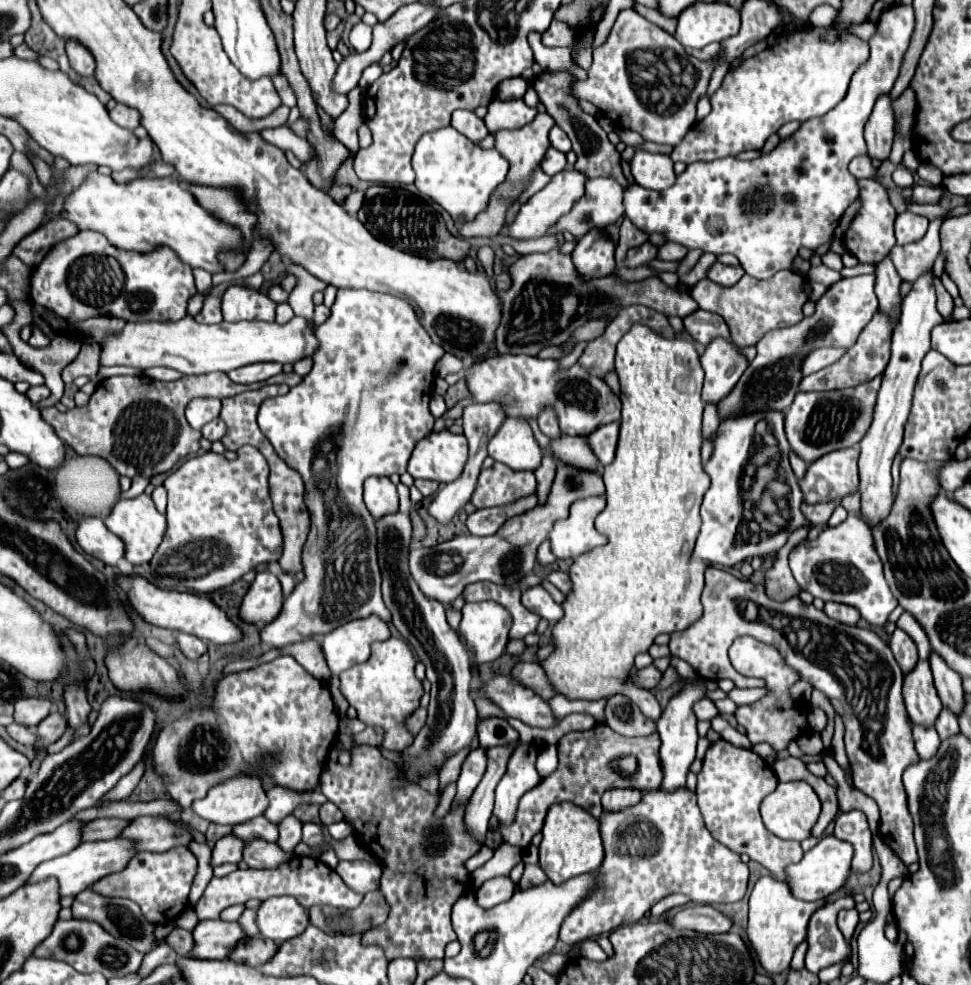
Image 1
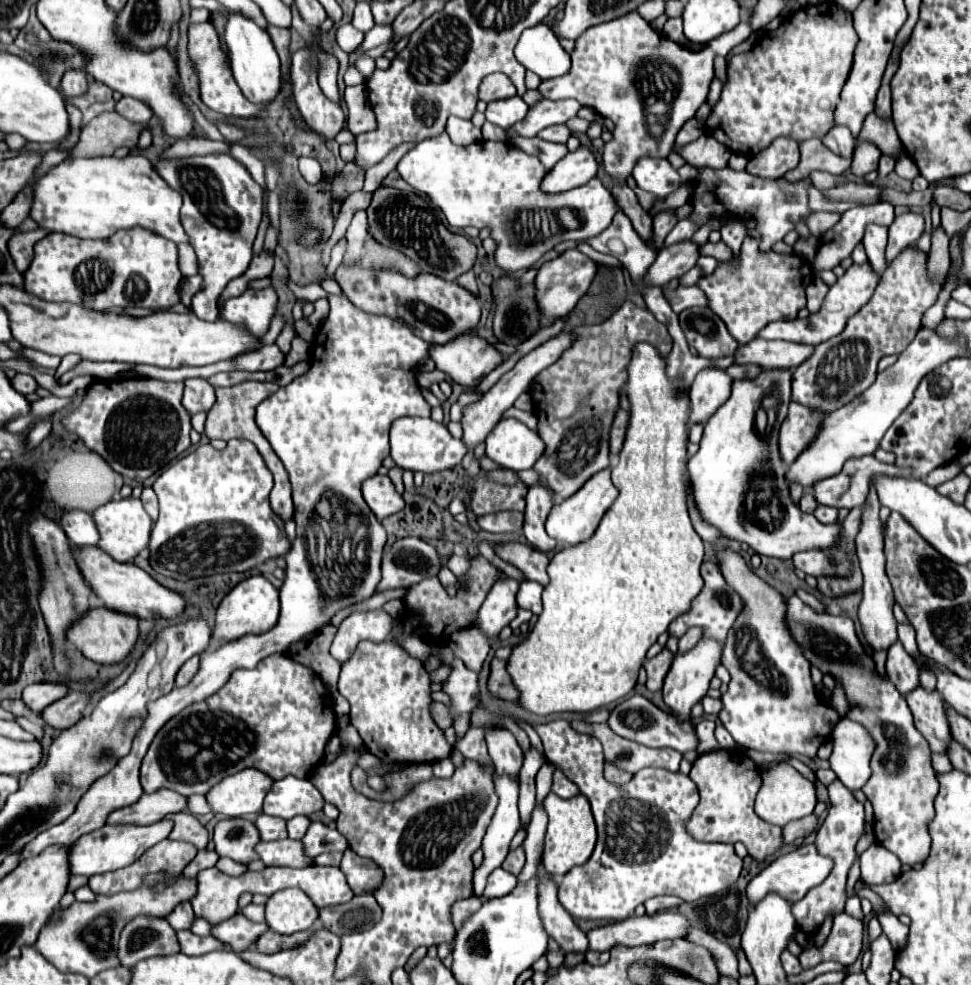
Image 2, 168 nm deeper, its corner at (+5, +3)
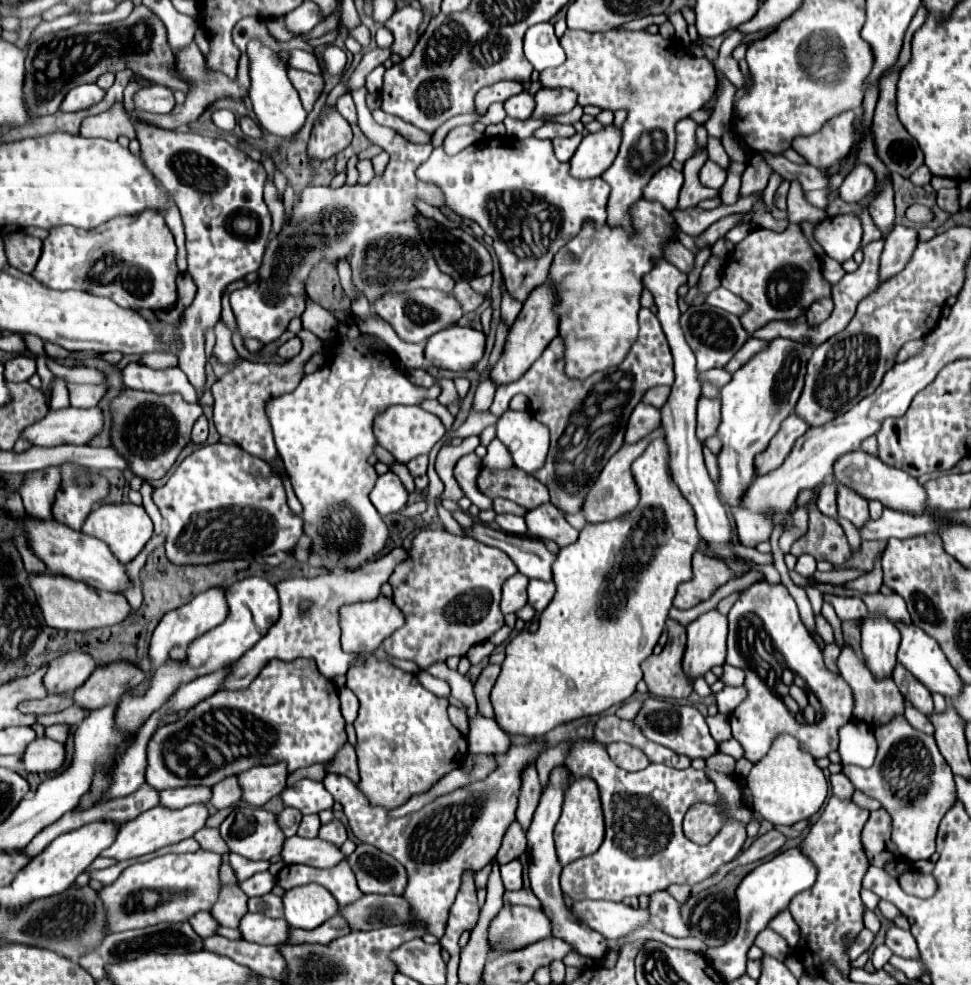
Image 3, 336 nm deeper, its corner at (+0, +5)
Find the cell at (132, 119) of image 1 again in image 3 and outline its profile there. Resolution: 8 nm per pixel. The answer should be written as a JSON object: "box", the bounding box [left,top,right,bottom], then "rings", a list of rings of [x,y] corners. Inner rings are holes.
{"box":[134,84,174,114],"rings":[[[154,84],[150,88],[142,88],[134,94],[136,110],[152,112],[152,114],[168,114],[174,108],[174,96],[166,86]]]}

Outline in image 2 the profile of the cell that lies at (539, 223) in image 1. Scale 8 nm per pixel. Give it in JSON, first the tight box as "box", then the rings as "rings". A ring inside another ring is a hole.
{"box":[543,144,599,192],"rings":[[[581,144],[575,152],[569,152],[565,158],[561,158],[561,162],[553,170],[549,170],[547,178],[543,180],[543,190],[559,192],[583,186],[597,176],[597,170],[599,164],[595,160],[595,154]]]}

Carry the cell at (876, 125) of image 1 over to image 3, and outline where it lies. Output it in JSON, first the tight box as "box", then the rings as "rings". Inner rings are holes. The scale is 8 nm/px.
{"box":[840,164,876,202],"rings":[[[858,164],[842,182],[840,198],[844,202],[860,202],[876,184],[874,172],[866,164]]]}

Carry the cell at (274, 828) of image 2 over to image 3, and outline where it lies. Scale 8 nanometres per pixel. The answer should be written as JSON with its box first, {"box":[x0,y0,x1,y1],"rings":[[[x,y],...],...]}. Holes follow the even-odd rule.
{"box":[276,808,302,836],"rings":[[[286,808],[276,816],[276,822],[280,826],[280,830],[284,832],[284,836],[294,836],[298,830],[298,824],[302,820],[302,814],[294,808]]]}

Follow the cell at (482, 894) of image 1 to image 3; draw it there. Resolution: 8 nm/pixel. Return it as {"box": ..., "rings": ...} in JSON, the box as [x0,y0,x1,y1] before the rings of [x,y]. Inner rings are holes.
{"box":[500,860,522,890],"rings":[[[512,860],[504,866],[500,866],[500,874],[502,874],[502,882],[504,882],[506,890],[522,888],[522,862],[520,860]]]}

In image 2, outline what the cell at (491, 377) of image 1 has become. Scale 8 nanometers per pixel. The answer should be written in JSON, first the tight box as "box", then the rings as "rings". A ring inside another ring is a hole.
{"box":[429,334,507,388],"rings":[[[461,334],[447,344],[431,344],[429,356],[437,370],[445,372],[453,382],[467,388],[475,386],[491,370],[495,370],[507,356],[497,352],[489,342],[479,336]]]}

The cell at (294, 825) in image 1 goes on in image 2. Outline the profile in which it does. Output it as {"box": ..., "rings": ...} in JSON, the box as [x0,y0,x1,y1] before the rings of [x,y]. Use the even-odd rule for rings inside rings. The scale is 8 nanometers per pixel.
{"box":[287,816,311,840],"rings":[[[295,816],[287,822],[287,830],[289,830],[289,838],[293,840],[301,840],[309,828],[311,820],[307,816]]]}

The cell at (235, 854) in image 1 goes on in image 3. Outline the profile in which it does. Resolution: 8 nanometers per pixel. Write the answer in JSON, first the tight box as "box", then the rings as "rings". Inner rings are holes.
{"box":[220,808,286,860],"rings":[[[236,808],[220,824],[220,836],[230,852],[248,860],[270,860],[278,856],[286,836],[276,826],[276,816],[262,808]]]}

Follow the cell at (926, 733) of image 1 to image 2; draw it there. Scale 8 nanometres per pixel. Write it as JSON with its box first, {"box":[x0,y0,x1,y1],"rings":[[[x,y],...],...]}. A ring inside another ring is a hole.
{"box":[933,754,953,774],"rings":[[[933,754],[933,768],[937,774],[947,774],[953,770],[951,762],[947,756],[941,756],[941,754]]]}

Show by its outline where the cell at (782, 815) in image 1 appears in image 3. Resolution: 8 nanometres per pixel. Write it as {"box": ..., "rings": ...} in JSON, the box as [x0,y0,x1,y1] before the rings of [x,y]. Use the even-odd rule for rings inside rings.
{"box":[746,736,828,826],"rings":[[[778,736],[770,752],[754,764],[746,782],[754,798],[754,812],[760,814],[764,820],[772,822],[774,826],[792,826],[798,820],[810,818],[822,808],[828,794],[828,782],[822,770],[814,764],[814,758],[810,754],[800,752],[798,742],[792,736]]]}

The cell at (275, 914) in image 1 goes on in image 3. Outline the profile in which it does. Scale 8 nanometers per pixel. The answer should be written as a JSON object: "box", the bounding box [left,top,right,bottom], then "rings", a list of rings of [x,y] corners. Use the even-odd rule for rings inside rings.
{"box":[282,884,338,930],"rings":[[[318,884],[296,886],[284,894],[282,902],[284,920],[290,928],[312,930],[334,916],[338,910],[338,902],[334,900],[334,896]]]}

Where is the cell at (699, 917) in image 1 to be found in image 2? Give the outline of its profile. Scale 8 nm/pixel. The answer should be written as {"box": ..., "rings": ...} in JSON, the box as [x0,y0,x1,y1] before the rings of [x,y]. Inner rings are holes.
{"box":[587,912,689,950],"rings":[[[659,912],[659,914],[643,914],[631,916],[625,920],[609,922],[605,926],[591,928],[587,932],[591,950],[611,950],[617,944],[623,946],[639,946],[639,944],[655,944],[659,940],[673,940],[687,932],[689,920],[679,912]]]}

